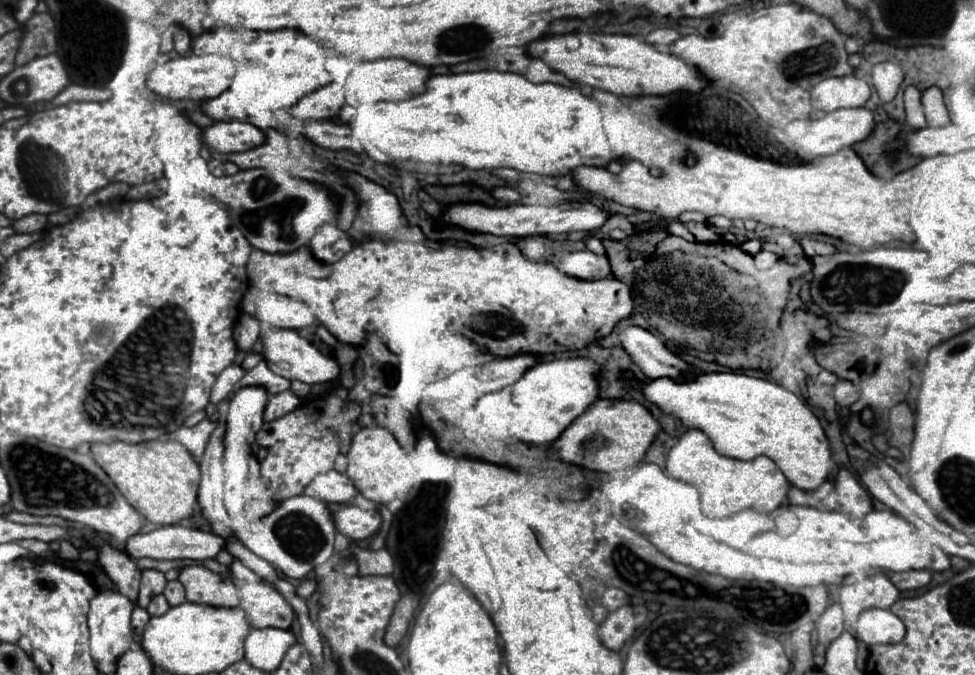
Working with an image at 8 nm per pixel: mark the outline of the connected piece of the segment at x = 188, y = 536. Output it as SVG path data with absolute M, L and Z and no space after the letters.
M185 523L179 525L169 525L169 527L159 527L151 533L137 533L127 541L127 553L133 559L141 557L151 557L151 559L213 559L221 549L223 549L223 539L211 531L201 531L195 527L183 527Z

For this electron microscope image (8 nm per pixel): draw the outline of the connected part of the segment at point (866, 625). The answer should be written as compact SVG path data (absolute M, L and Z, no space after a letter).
M867 609L855 625L855 637L867 645L899 643L905 637L905 623L887 609Z

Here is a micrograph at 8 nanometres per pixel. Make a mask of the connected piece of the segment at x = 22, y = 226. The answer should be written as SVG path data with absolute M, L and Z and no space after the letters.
M27 215L27 217L21 217L13 223L13 229L15 233L37 233L45 227L47 223L47 215Z

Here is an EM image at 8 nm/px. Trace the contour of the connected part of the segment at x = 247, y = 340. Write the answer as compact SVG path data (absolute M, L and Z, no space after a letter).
M241 315L237 325L235 325L235 343L237 343L237 349L241 351L251 351L251 347L255 345L255 341L259 339L259 321L251 315Z

